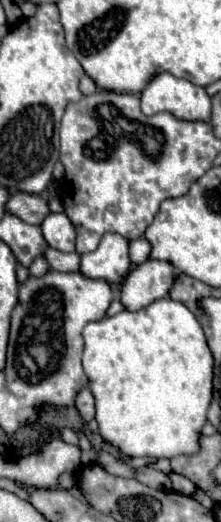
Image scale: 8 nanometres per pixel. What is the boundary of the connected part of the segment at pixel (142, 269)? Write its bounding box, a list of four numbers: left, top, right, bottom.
[120,260,176,312]

